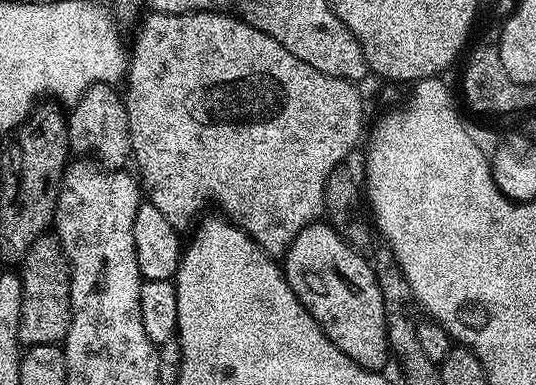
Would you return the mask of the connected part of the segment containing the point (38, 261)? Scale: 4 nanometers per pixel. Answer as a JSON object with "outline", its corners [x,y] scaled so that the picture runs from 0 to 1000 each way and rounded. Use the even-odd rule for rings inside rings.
{"outline":[[[84,603],[71,623],[63,623],[63,634],[56,634],[34,709],[41,727],[39,891],[47,901],[118,891],[134,839],[131,694],[127,668],[103,605]]]}

